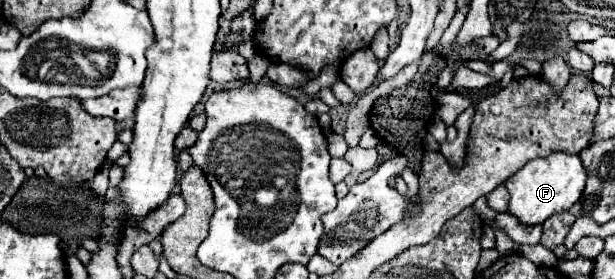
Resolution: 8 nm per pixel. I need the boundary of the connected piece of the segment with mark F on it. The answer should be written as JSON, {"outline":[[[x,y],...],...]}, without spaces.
{"outline":[[[553,152],[547,158],[529,160],[521,170],[517,170],[507,182],[509,198],[509,214],[513,214],[521,224],[543,224],[551,214],[559,214],[561,210],[569,210],[581,196],[585,188],[587,174],[583,170],[583,162],[579,154],[561,154]]]}

